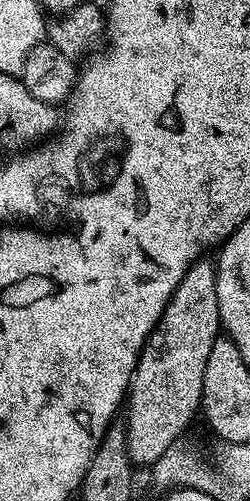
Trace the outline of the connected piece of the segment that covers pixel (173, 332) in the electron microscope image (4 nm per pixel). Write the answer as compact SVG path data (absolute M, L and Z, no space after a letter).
M198 260L194 262L191 268L187 268L187 272L183 276L183 280L179 280L179 288L175 288L175 292L171 296L171 300L167 304L167 308L163 312L163 316L157 322L157 327L153 329L149 339L145 342L141 355L137 358L137 367L133 373L133 378L129 382L129 393L127 395L127 410L129 406L129 419L123 422L125 431L127 432L127 452L130 460L133 461L134 467L151 468L159 460L159 456L163 456L163 452L167 452L167 448L171 448L173 443L182 437L181 433L188 428L193 422L193 417L198 417L201 408L201 397L203 396L203 371L207 368L207 356L211 356L211 344L215 344L215 340L222 333L221 317L219 316L219 300L217 299L217 268L212 261Z

